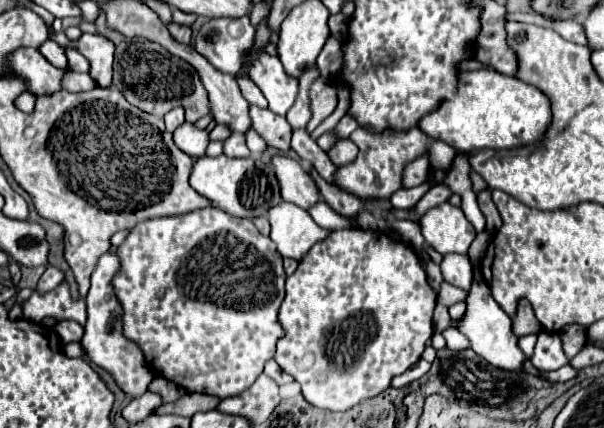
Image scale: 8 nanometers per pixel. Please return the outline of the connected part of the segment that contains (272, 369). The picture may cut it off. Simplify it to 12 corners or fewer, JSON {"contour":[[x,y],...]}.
{"contour":[[270,360],[264,374],[276,384],[292,382],[292,376],[286,374],[276,360]]}

